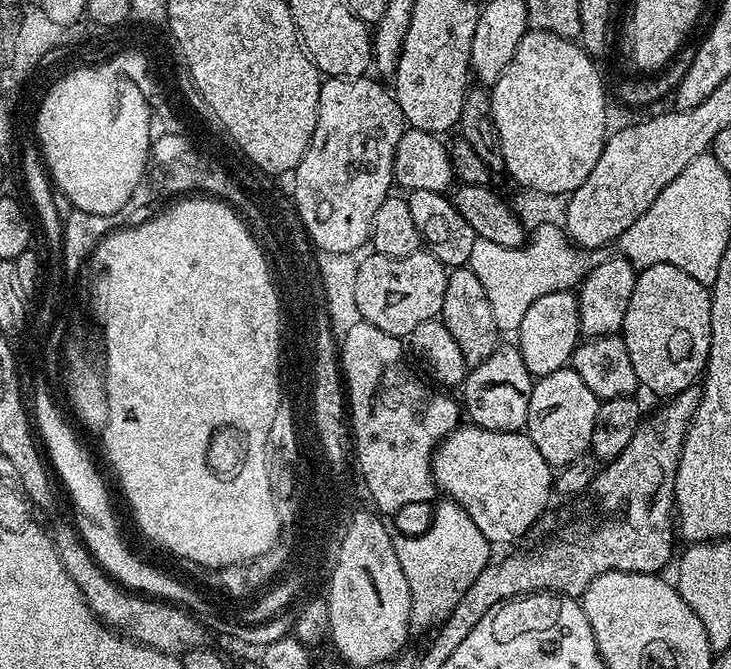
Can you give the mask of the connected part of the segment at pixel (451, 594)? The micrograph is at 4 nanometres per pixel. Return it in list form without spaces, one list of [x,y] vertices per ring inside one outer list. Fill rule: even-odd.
[[[452,500],[441,501],[432,516],[432,525],[421,536],[397,535],[394,540],[402,574],[406,574],[406,586],[410,586],[410,629],[413,633],[435,629],[454,606],[458,606],[458,598],[466,594],[470,582],[474,582],[493,559],[493,545],[488,543],[482,530],[474,526],[470,514]]]

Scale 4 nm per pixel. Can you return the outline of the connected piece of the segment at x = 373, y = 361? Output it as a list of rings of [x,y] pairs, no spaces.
[[[355,322],[344,332],[343,338],[339,341],[339,365],[343,373],[343,383],[346,385],[346,404],[350,409],[350,436],[354,441],[354,464],[360,467],[360,476],[364,479],[364,488],[372,495],[372,500],[381,508],[379,511],[384,512],[400,512],[403,508],[408,508],[411,504],[424,504],[432,495],[437,495],[438,489],[436,487],[436,481],[432,479],[432,456],[436,452],[436,448],[441,444],[445,438],[448,437],[454,429],[461,423],[462,420],[462,404],[459,399],[456,400],[447,391],[438,390],[435,392],[431,388],[431,383],[423,384],[418,377],[412,373],[410,365],[404,361],[404,348],[406,352],[406,344],[401,337],[391,336],[386,334],[382,330],[378,330],[378,326],[370,326],[363,322]]]

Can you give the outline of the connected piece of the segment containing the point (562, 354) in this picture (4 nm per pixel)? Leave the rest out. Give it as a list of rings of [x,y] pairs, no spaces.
[[[572,290],[542,294],[542,298],[531,304],[526,314],[522,314],[522,326],[518,329],[518,347],[522,362],[526,362],[526,370],[533,378],[554,374],[554,370],[569,367],[576,345],[582,340],[576,298],[577,293]]]

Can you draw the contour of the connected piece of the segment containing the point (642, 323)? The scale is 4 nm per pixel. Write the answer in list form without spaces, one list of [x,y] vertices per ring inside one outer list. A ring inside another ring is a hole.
[[[655,264],[649,268],[639,269],[636,281],[634,282],[634,294],[630,294],[630,306],[626,306],[626,318],[624,319],[624,327],[622,335],[626,342],[626,354],[630,354],[630,362],[634,365],[634,374],[636,375],[636,383],[641,389],[649,388],[656,396],[664,396],[660,398],[671,398],[677,396],[682,390],[686,390],[691,384],[697,383],[701,379],[704,367],[708,361],[710,354],[710,291],[705,285],[694,282],[694,278],[690,278],[690,274],[686,274],[686,270],[678,270],[678,266],[670,266],[669,264]]]

